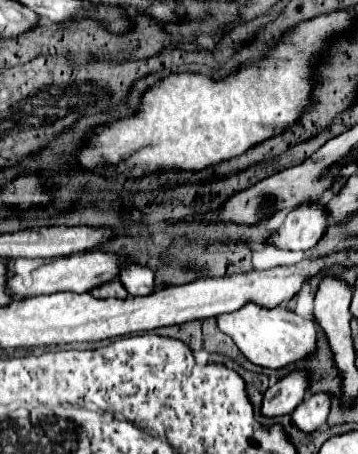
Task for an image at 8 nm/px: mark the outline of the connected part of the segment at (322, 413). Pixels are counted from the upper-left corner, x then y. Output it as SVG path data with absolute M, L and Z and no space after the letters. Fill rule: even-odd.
M315 393L315 395L309 395L293 411L293 421L303 431L315 431L325 425L329 411L331 411L331 395L329 393Z

